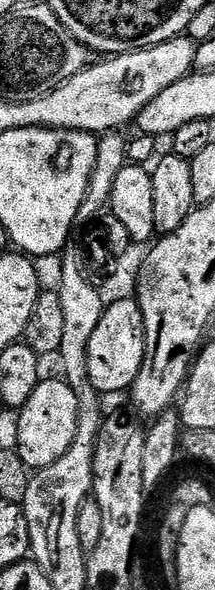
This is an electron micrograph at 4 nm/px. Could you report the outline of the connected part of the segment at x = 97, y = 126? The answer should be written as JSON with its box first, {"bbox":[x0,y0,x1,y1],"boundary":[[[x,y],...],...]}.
{"bbox":[41,35,197,135],"boundary":[[[182,35],[150,49],[119,53],[101,59],[98,65],[90,64],[58,89],[41,96],[45,101],[45,127],[100,135],[120,130],[128,121],[136,122],[153,99],[194,72],[197,48],[192,37]]]}

